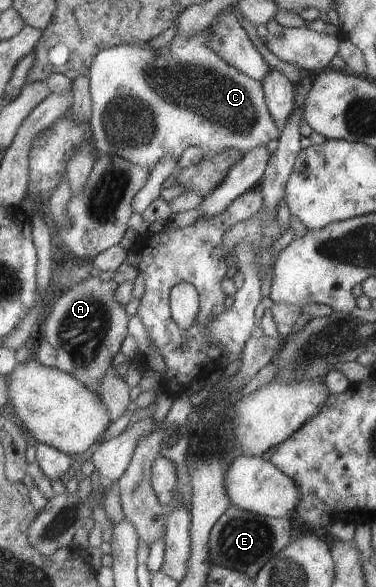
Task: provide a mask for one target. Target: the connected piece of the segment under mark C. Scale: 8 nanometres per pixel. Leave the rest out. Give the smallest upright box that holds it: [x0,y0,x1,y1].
[87,27,280,169]

